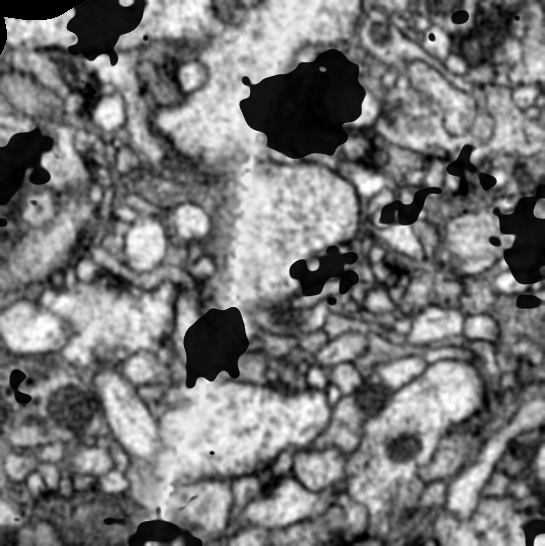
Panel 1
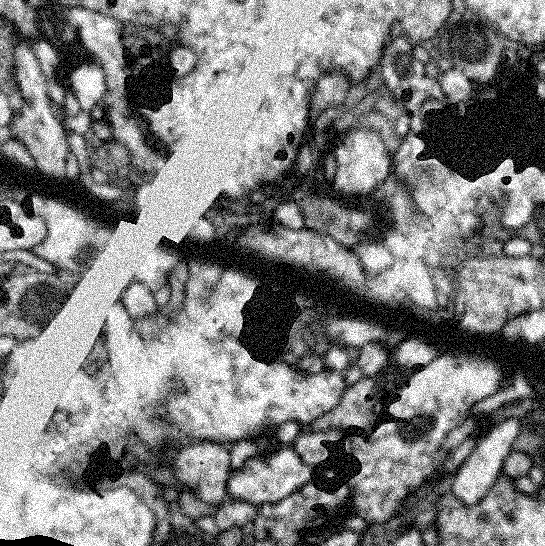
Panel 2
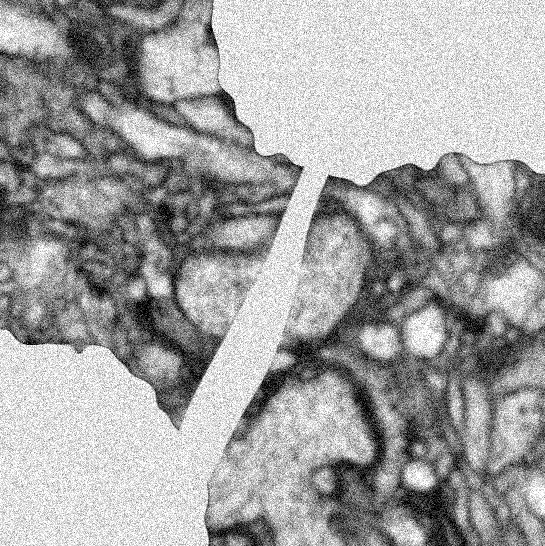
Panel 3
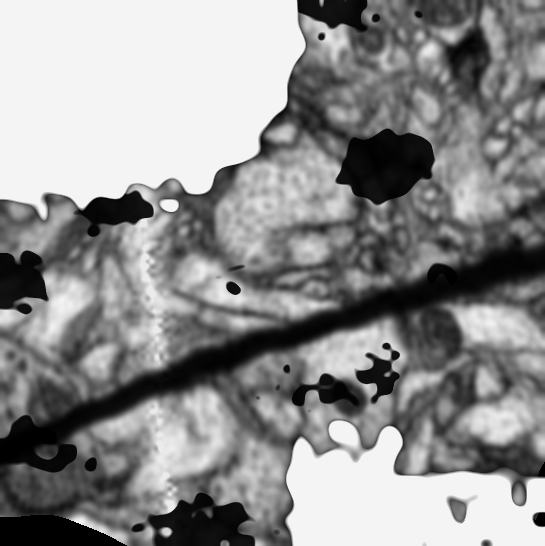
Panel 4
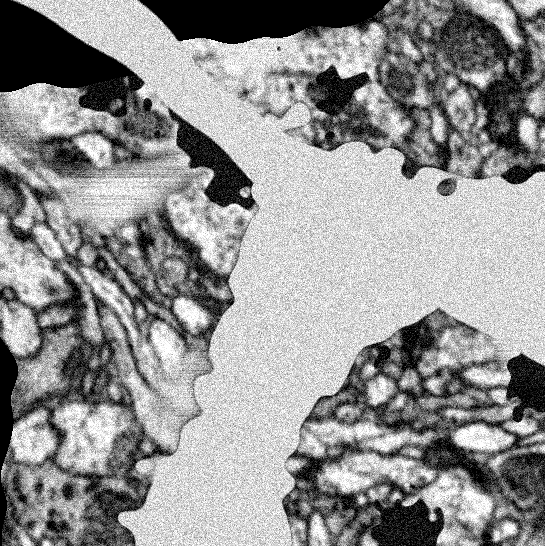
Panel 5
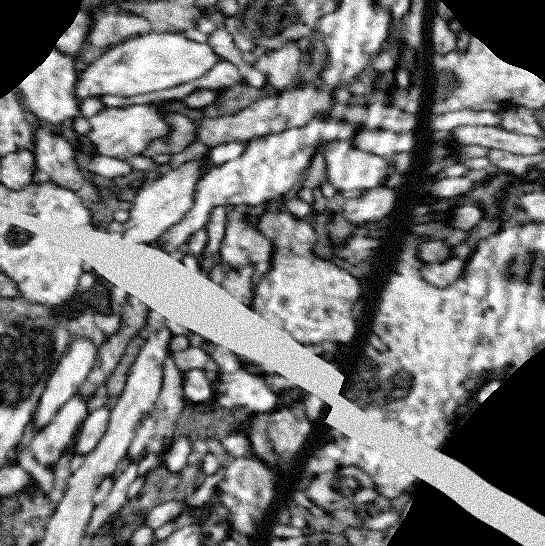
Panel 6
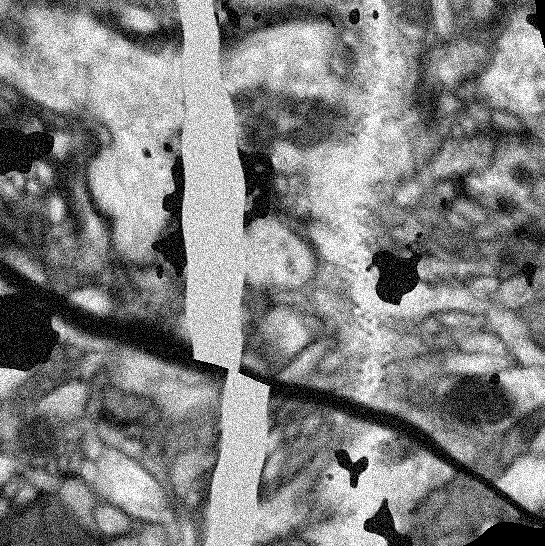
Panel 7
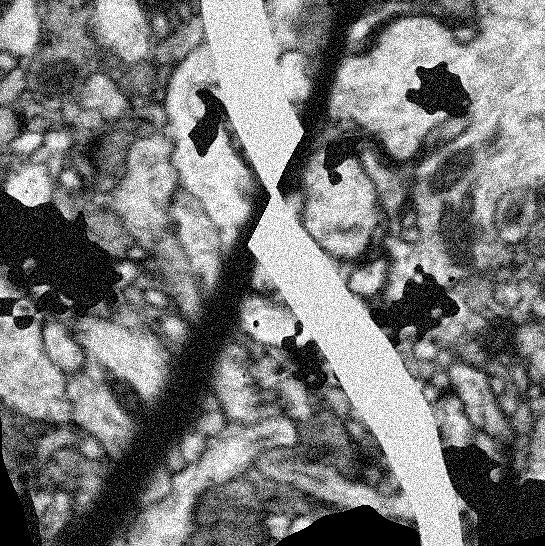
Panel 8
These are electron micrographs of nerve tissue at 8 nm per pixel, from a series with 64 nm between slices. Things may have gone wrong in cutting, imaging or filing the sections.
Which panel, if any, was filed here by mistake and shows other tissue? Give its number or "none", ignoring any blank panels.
none

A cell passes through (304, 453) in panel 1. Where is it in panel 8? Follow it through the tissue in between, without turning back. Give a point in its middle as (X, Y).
(64, 354)

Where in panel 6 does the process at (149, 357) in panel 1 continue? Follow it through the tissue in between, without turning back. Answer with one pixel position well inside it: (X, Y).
(280, 66)

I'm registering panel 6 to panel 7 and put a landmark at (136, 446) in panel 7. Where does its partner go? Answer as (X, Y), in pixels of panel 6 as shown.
(184, 92)

